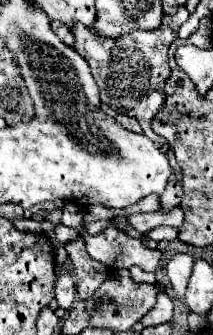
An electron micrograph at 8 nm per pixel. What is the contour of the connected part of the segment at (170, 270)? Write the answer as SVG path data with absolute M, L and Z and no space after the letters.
M176 254L168 266L166 266L166 274L168 274L168 280L172 284L172 290L174 290L174 296L180 300L182 308L186 312L190 312L188 304L186 304L186 298L184 298L184 292L186 292L186 284L188 284L188 278L192 274L192 262L194 258L188 256L188 254Z

